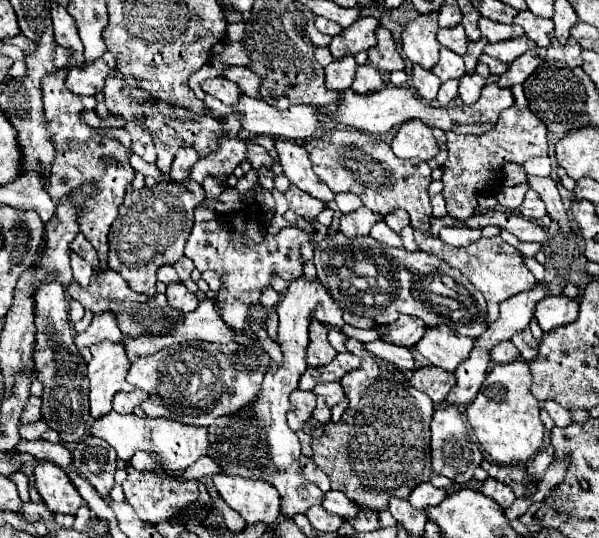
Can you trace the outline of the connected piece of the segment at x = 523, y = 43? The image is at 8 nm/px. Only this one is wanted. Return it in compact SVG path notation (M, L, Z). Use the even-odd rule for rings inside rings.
M522 35L522 37L518 37L518 39L510 39L510 41L488 43L488 45L484 47L484 53L490 55L490 57L496 57L496 59L500 59L500 61L512 63L516 57L520 57L522 53L526 53L526 51L530 51L530 49L534 49L534 47L536 47L536 43L534 43L530 37Z

